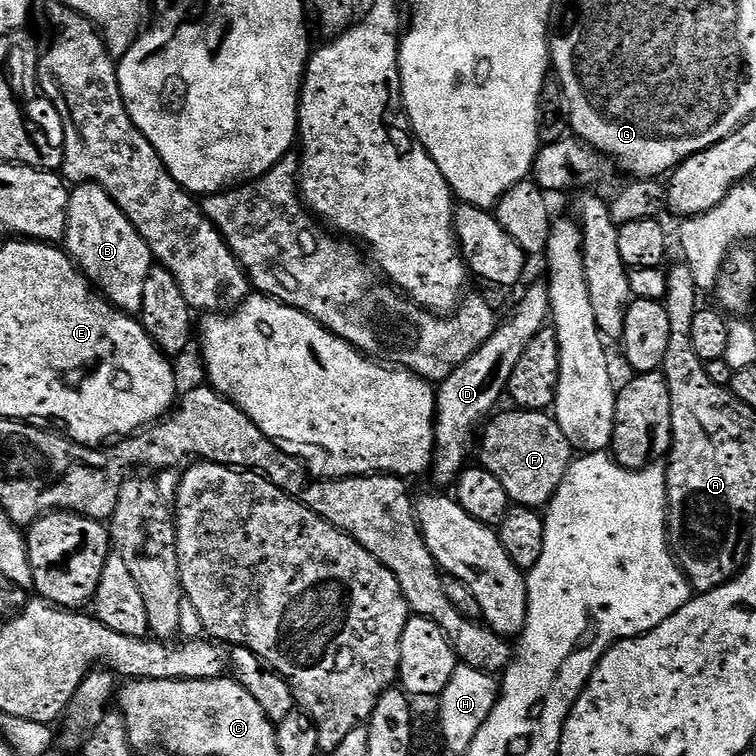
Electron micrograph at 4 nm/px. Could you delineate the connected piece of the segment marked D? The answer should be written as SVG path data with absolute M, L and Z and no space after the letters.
M543 283L526 289L516 313L505 324L504 321L497 323L494 334L486 338L484 345L474 350L474 354L470 354L470 358L466 358L466 362L454 370L454 374L439 381L436 388L436 446L430 469L434 483L452 486L460 479L461 472L469 463L468 443L471 440L473 443L478 425L497 407L495 404L505 399L514 365L518 358L522 358L522 350L526 350L530 338L534 338L534 334L549 323L551 310L552 303Z

